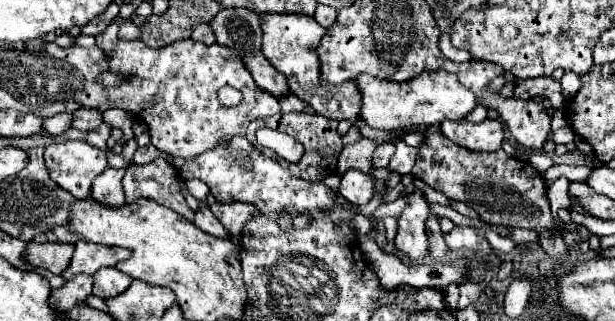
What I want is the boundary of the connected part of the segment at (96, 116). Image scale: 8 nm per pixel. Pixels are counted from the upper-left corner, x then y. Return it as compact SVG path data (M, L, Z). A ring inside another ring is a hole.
M81 108L81 110L75 112L73 128L79 128L79 130L95 130L101 124L103 124L103 114L97 108Z

